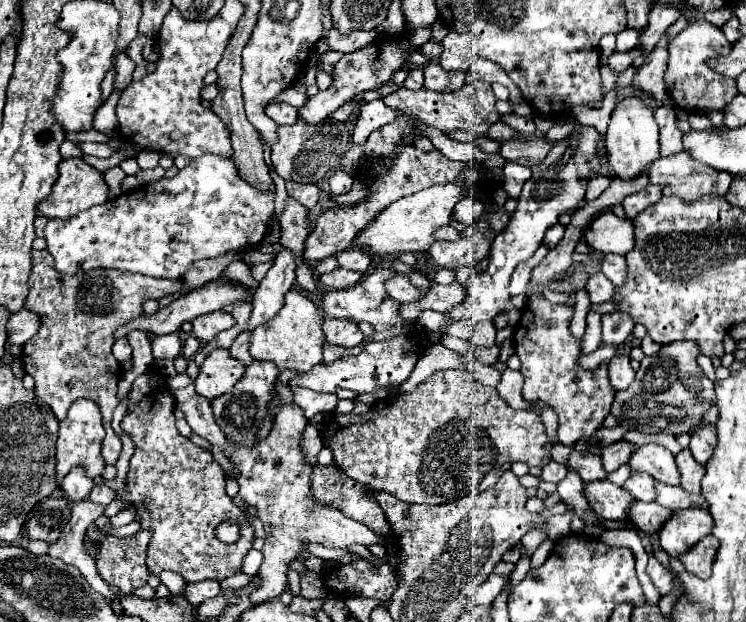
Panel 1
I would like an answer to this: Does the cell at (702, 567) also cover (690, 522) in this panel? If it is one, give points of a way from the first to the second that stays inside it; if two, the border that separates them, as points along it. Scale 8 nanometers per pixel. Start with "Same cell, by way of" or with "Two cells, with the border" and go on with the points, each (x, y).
Two cells, with the border (680, 559), (683, 555), (686, 555), (686, 552), (689, 552), (696, 544), (698, 544), (698, 542), (701, 542), (706, 536), (709, 536), (712, 533)

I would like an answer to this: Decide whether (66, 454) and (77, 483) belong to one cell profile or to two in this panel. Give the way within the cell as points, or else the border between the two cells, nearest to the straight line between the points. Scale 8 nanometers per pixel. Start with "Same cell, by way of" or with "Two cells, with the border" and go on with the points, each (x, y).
Two cells, with the border (59, 485), (62, 483), (64, 476), (73, 467), (82, 467), (85, 475), (92, 479)

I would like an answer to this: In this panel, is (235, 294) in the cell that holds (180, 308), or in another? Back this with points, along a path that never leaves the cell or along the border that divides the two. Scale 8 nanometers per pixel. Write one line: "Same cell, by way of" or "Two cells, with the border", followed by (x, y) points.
Same cell, by way of (207, 305)

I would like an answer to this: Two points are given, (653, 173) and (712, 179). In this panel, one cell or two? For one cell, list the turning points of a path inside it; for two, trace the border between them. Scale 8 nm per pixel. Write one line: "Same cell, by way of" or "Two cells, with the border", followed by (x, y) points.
Same cell, by way of (666, 178)

